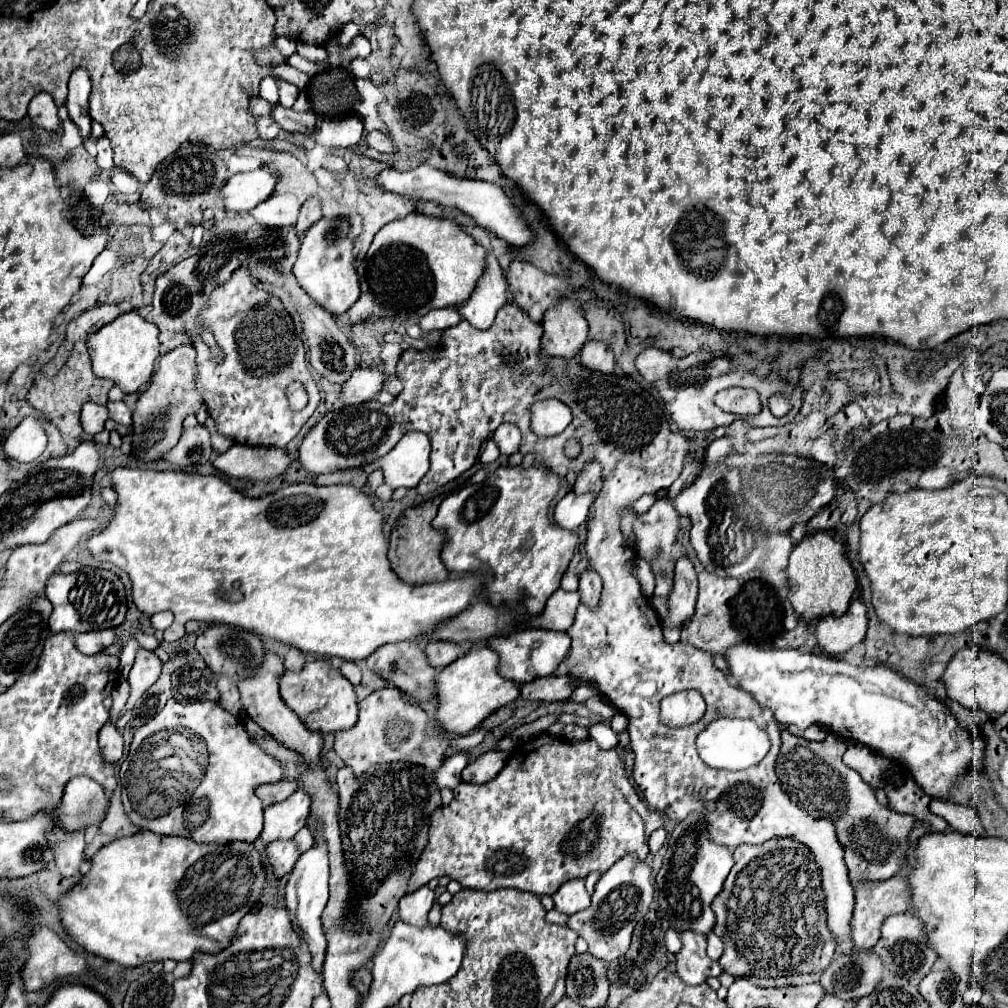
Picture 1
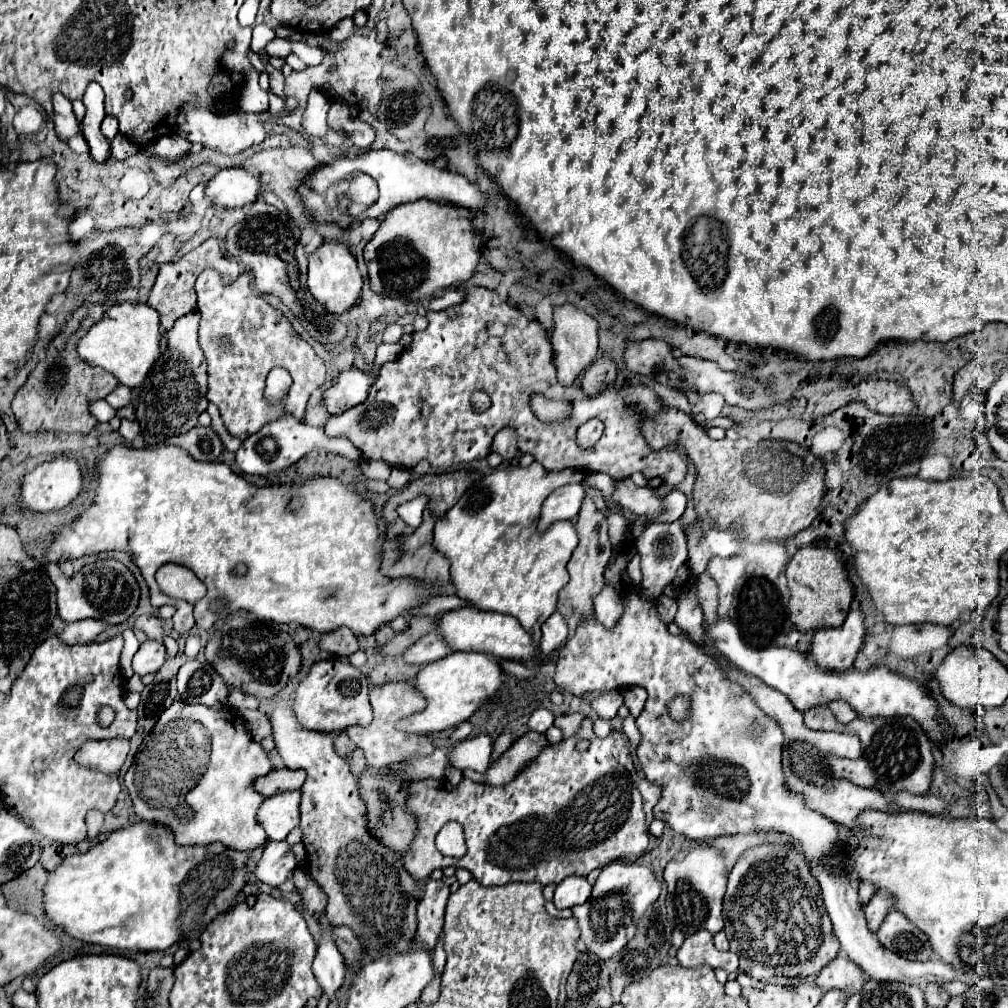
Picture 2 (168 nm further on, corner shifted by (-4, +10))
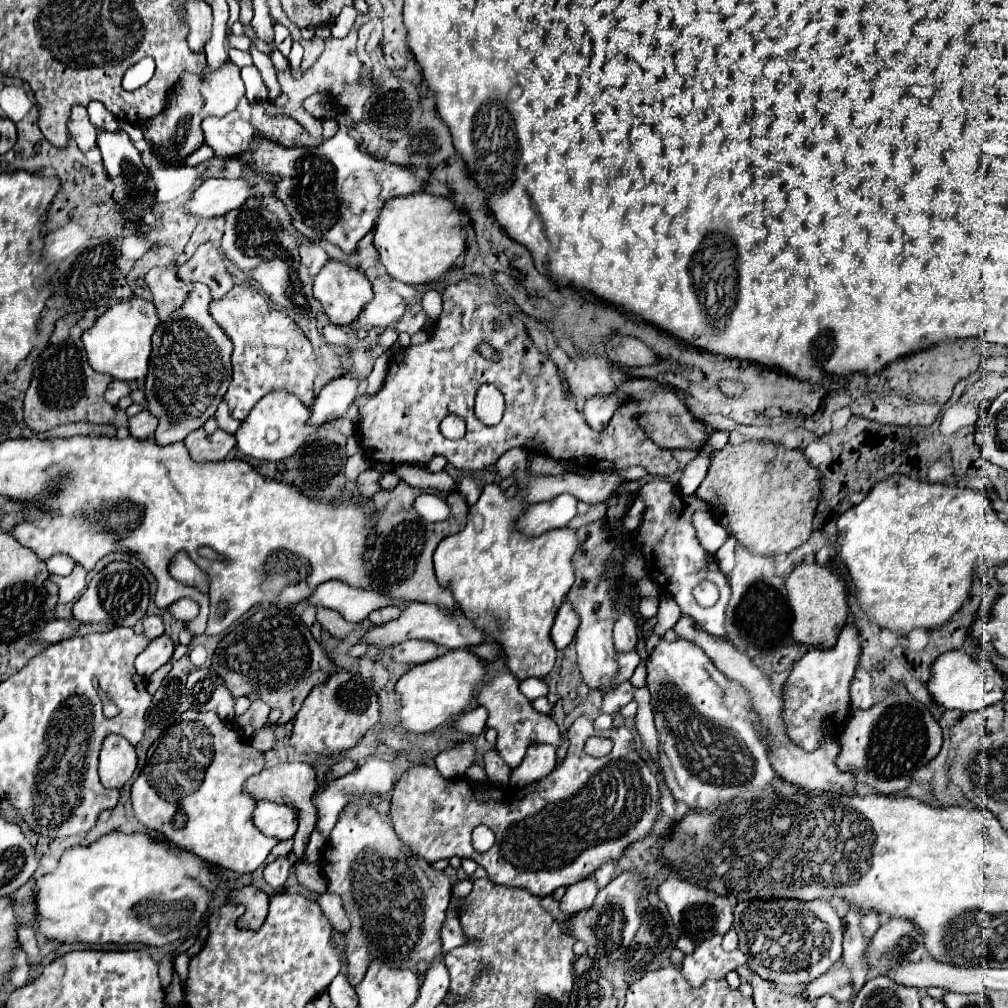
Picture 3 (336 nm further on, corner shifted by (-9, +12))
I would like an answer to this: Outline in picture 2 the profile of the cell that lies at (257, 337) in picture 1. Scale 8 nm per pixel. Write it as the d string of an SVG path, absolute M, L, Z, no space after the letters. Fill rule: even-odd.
M205 270L195 282L195 292L199 296L197 310L201 312L199 346L201 346L203 356L207 360L207 384L209 384L207 400L219 408L223 424L229 430L229 434L239 436L239 438L247 438L251 432L257 432L263 424L277 420L277 416L281 416L283 412L301 420L311 392L317 390L319 386L323 386L323 382L325 382L325 364L315 354L315 350L293 330L291 322L277 308L267 304L261 294L255 294L255 286L253 286L249 274L241 274L231 284L223 284L221 276L215 270ZM213 334L225 334L231 340L231 348L223 348L223 350L213 348L213 344L211 344ZM275 366L287 368L291 378L293 378L293 384L291 384L287 396L281 404L267 402L265 392L263 392L265 390L265 378L267 378L269 370L273 370Z

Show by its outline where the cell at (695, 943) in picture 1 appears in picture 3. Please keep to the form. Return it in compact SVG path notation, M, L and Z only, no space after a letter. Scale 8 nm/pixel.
M712 936L704 940L692 954L688 954L682 962L682 974L690 982L692 988L702 986L706 980L724 978L730 970L746 964L748 956L740 950L726 952L722 950L722 936Z

